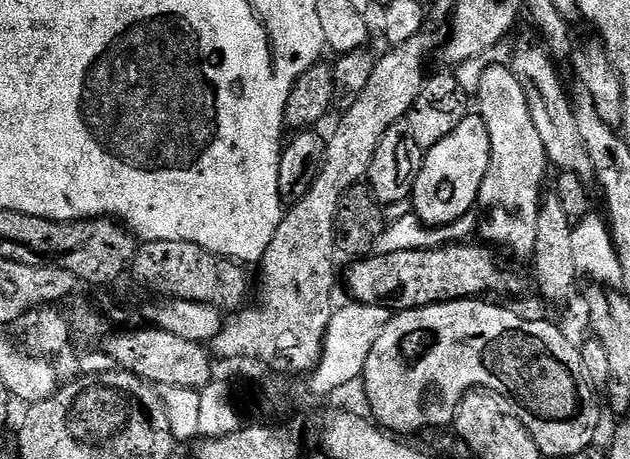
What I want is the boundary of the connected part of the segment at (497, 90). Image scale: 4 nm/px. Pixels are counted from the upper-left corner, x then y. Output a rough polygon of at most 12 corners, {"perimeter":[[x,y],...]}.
{"perimeter":[[523,81],[478,84],[488,137],[481,239],[529,257],[536,246],[544,141]]}

